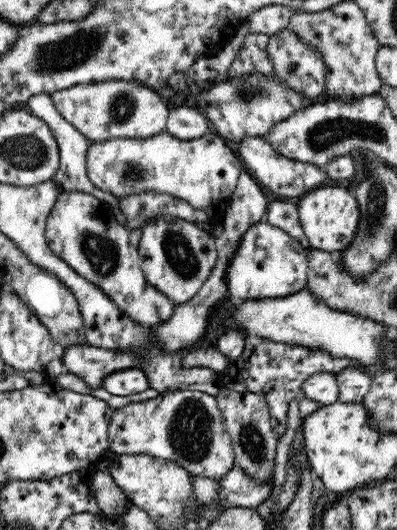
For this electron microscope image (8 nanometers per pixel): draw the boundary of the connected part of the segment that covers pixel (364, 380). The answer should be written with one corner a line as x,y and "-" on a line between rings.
348,366
336,372
335,377
339,386
338,401
340,402
362,403
364,396
370,391
372,379
368,372

